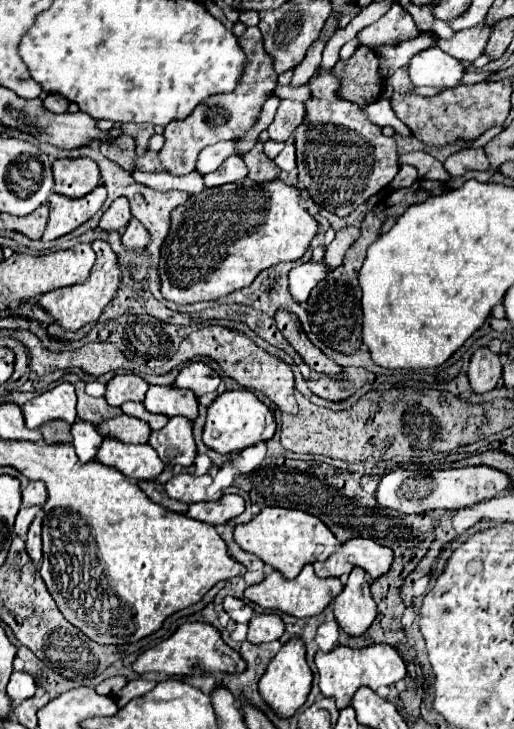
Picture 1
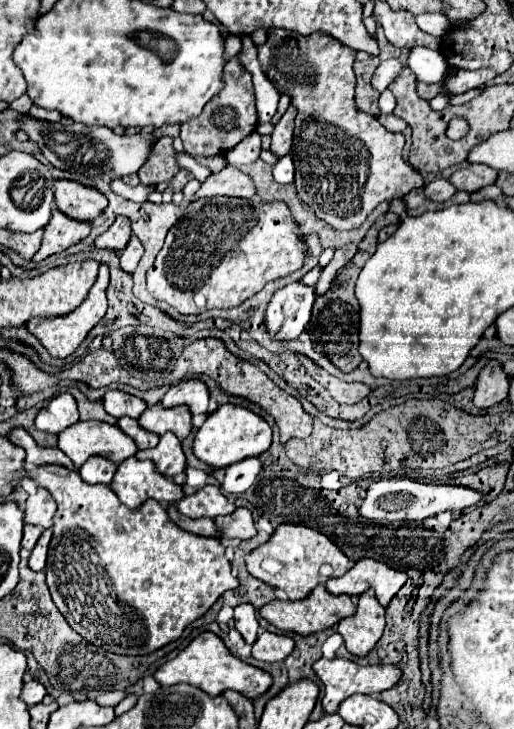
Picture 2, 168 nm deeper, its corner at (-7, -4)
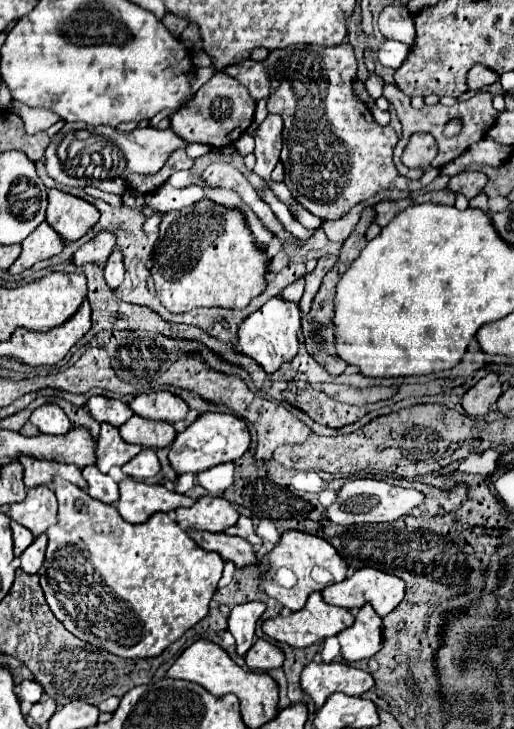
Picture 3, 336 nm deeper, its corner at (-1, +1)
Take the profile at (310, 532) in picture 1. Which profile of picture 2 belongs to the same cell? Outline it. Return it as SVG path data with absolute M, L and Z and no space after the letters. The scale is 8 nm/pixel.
M282 524L276 528L274 536L258 546L246 558L248 572L272 588L280 588L288 594L290 600L306 598L318 584L325 584L331 577L344 576L352 568L352 562L346 554L324 534L294 524Z

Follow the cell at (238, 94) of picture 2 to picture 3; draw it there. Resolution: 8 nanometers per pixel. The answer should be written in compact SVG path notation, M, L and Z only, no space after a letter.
M214 73L210 81L206 81L198 93L172 115L172 131L188 143L204 143L222 149L234 145L238 137L246 133L254 121L254 107L256 101L250 97L248 87L244 87L228 73Z

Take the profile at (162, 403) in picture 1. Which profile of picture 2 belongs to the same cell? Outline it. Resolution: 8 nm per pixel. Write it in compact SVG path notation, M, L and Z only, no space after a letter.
M154 404L146 408L146 412L138 418L138 424L142 424L142 428L158 436L174 432L180 440L184 440L192 430L192 416L186 406L162 408L160 404Z

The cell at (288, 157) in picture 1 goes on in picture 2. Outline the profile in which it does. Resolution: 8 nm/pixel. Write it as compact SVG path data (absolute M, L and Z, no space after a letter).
M284 156L274 166L274 180L280 184L290 184L294 180L294 164L290 156Z

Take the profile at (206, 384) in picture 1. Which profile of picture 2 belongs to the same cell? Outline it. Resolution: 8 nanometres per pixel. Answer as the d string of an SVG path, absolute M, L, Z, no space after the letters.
M182 380L176 386L170 386L170 390L164 394L164 398L160 400L160 404L164 408L172 408L172 406L188 406L190 414L204 414L208 408L208 388L202 380Z

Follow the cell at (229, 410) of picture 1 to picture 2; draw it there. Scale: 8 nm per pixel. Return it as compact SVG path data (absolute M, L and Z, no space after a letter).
M224 404L224 406L218 406L218 410L212 412L206 418L206 422L200 426L192 444L192 452L198 460L218 470L218 468L226 468L228 464L240 462L244 458L260 456L270 448L270 442L272 442L272 428L268 426L266 420L262 420L258 414L250 412L244 406Z

